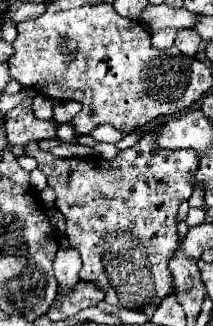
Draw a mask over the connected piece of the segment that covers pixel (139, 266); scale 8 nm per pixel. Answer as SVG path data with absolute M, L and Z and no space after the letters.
M155 128L143 130L141 140L131 148L119 150L119 154L113 160L105 160L95 154L81 160L57 158L45 150L39 150L35 142L25 144L25 154L33 156L39 162L39 168L47 174L49 186L57 194L55 204L59 212L65 216L67 240L83 260L79 280L91 282L97 288L111 294L107 298L139 298L137 306L157 304L167 294L171 294L173 278L169 276L167 260L171 258L173 250L179 244L177 212L179 204L191 196L195 188L193 174L197 174L197 152L193 150L169 152L169 148L153 152L153 140L157 140L157 130Z

